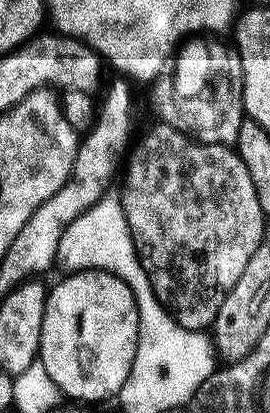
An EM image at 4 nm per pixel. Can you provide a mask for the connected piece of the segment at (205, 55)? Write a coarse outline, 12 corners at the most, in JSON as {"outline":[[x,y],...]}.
{"outline":[[200,35],[179,46],[159,120],[235,146],[246,120],[239,52]]}

